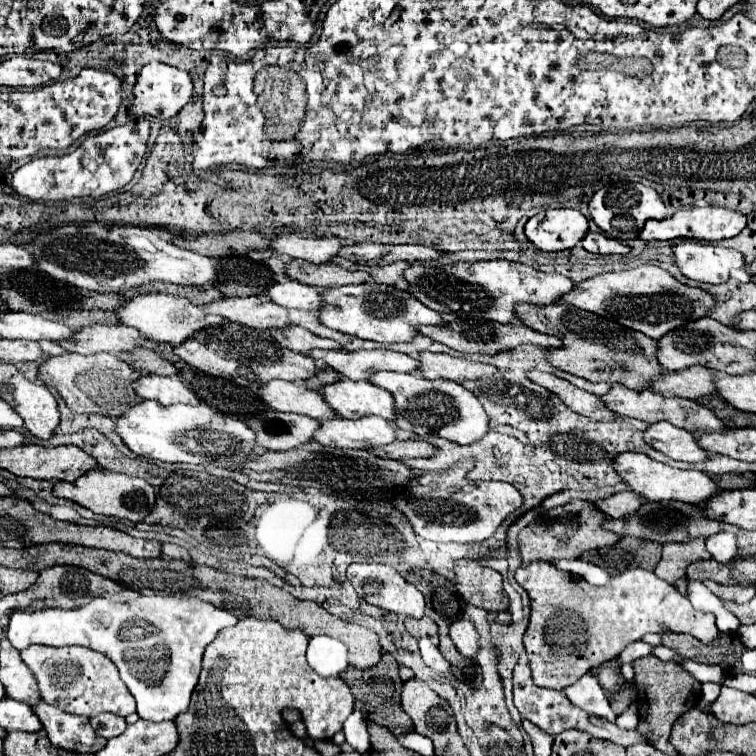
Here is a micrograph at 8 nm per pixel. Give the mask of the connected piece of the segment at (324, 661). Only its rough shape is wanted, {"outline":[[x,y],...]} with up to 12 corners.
{"outline":[[333,637],[309,641],[306,659],[321,677],[347,671],[347,647]]}

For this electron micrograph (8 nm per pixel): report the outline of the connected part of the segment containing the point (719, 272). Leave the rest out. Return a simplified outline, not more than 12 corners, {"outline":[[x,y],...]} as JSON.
{"outline":[[683,241],[673,247],[681,273],[723,283],[745,265],[743,253]]}

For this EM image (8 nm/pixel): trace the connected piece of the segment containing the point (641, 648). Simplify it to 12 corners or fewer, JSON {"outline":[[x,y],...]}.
{"outline":[[643,641],[627,645],[621,651],[621,663],[631,663],[651,653]]}

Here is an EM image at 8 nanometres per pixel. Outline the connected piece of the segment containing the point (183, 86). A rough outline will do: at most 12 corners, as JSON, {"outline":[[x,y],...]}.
{"outline":[[147,63],[137,77],[137,119],[171,119],[191,99],[187,71]]}

